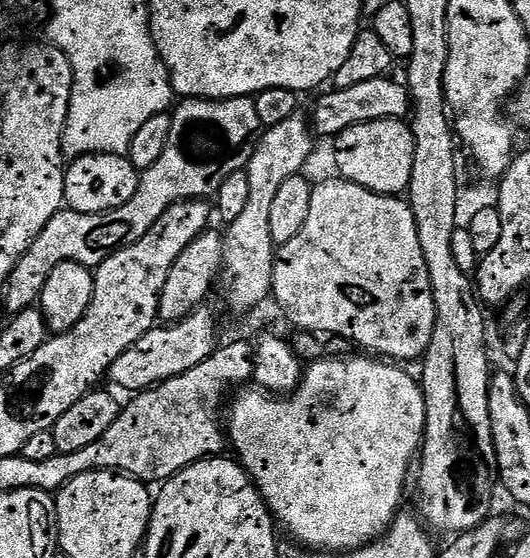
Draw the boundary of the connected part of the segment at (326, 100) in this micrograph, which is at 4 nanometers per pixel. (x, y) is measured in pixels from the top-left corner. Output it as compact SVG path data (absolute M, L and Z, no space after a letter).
M386 75L379 79L367 79L367 83L358 83L355 87L342 89L330 88L329 93L322 92L311 112L311 128L318 138L335 139L347 127L355 127L359 123L371 123L379 119L408 118L413 108L413 98L409 95L408 84L392 81L392 76Z

